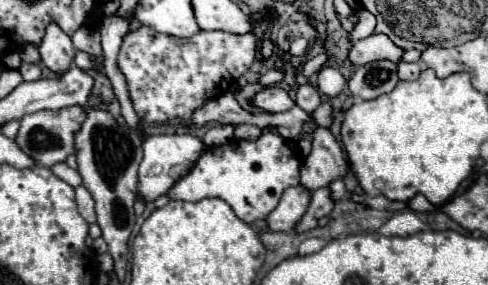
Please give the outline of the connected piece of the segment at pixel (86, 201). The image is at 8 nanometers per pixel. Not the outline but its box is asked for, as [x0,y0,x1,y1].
[76,185,96,223]

